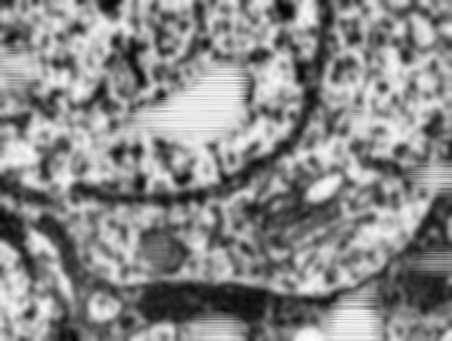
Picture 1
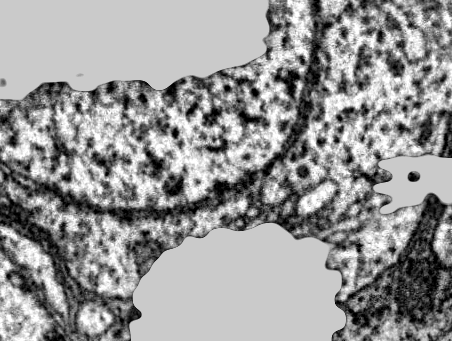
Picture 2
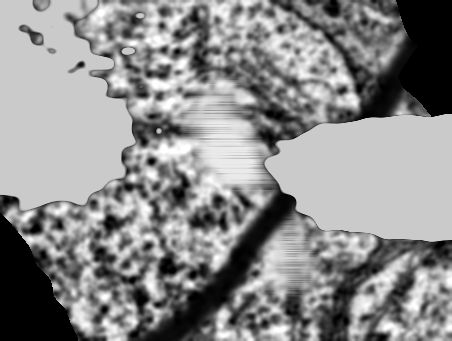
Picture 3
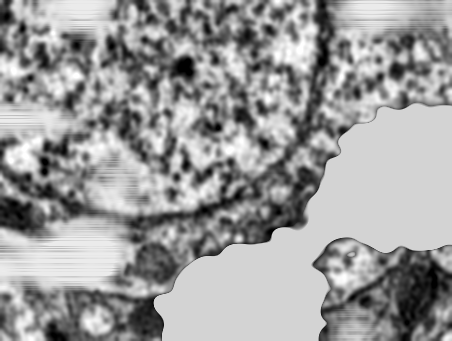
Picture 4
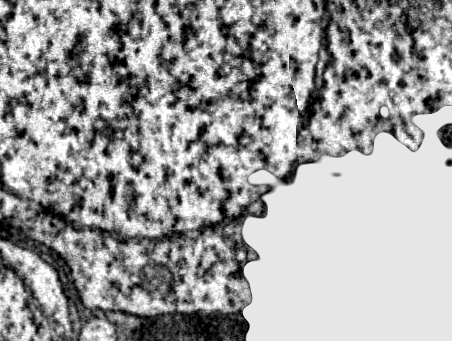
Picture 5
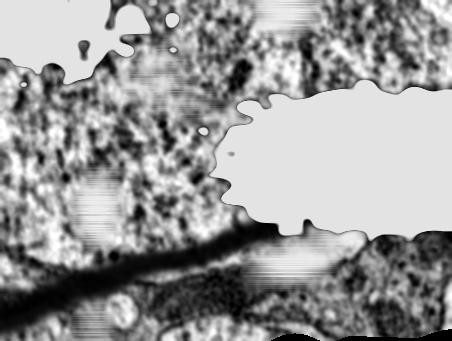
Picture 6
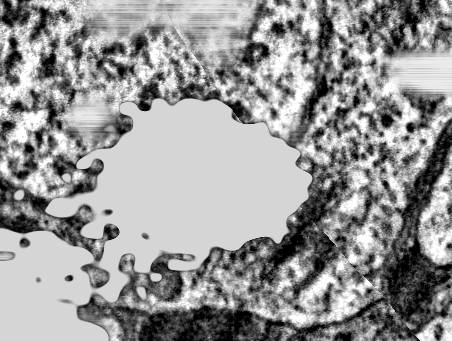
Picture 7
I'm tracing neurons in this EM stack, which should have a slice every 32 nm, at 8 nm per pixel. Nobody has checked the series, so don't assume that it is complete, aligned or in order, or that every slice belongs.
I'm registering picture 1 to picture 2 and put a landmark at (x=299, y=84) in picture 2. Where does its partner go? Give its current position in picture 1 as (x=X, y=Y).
(x=309, y=74)

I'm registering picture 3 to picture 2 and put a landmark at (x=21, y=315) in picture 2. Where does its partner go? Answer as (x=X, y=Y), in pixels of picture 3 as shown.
(x=427, y=293)

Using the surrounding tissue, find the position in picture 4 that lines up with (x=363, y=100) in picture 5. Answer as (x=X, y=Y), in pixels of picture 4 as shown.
(x=364, y=115)

